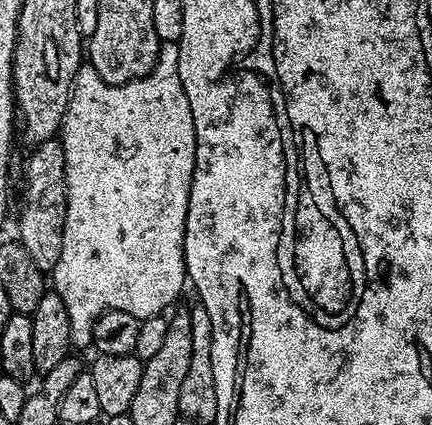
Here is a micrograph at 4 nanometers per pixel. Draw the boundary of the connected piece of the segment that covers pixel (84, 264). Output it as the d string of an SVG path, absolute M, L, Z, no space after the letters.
M162 43L156 65L141 79L105 83L94 67L78 68L60 132L66 174L66 216L64 245L52 272L52 290L68 308L71 344L89 348L91 326L104 311L124 309L124 313L132 313L132 317L140 320L169 312L182 286L187 286L182 246L194 172L196 129L188 97L184 97L184 85L180 85L179 61L177 43Z

